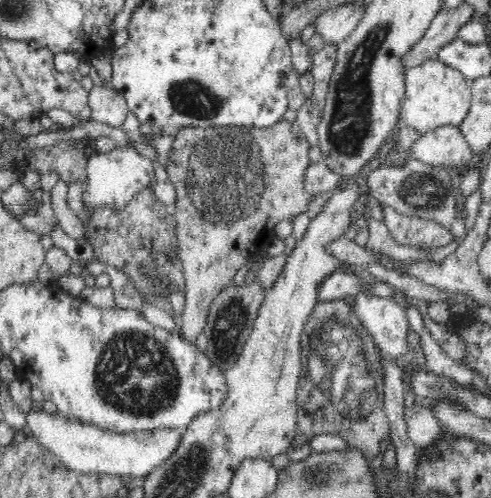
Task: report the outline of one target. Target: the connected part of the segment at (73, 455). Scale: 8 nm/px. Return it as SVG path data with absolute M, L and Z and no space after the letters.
M43 410L28 412L26 426L41 446L58 455L68 469L98 475L118 475L122 478L146 478L154 468L176 452L183 436L182 432L170 428L134 433L102 431L93 424L66 419L58 414L51 416Z

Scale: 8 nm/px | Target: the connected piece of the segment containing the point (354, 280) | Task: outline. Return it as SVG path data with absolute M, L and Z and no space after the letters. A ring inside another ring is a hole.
M336 272L336 274L326 278L324 282L320 282L318 302L342 298L353 299L356 294L366 293L369 289L371 290L371 286L364 283L359 273Z

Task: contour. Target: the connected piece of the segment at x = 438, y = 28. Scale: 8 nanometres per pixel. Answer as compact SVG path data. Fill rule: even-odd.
M464 1L460 6L440 11L430 27L426 30L425 36L414 46L410 52L402 56L404 61L404 70L418 66L426 59L430 59L438 54L444 44L457 39L459 31L464 24L470 21L474 16L474 6Z

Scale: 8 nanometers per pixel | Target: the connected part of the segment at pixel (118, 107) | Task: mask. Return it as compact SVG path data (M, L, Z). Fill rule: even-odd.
M110 83L106 86L94 85L89 92L90 119L121 127L129 108L126 99Z

